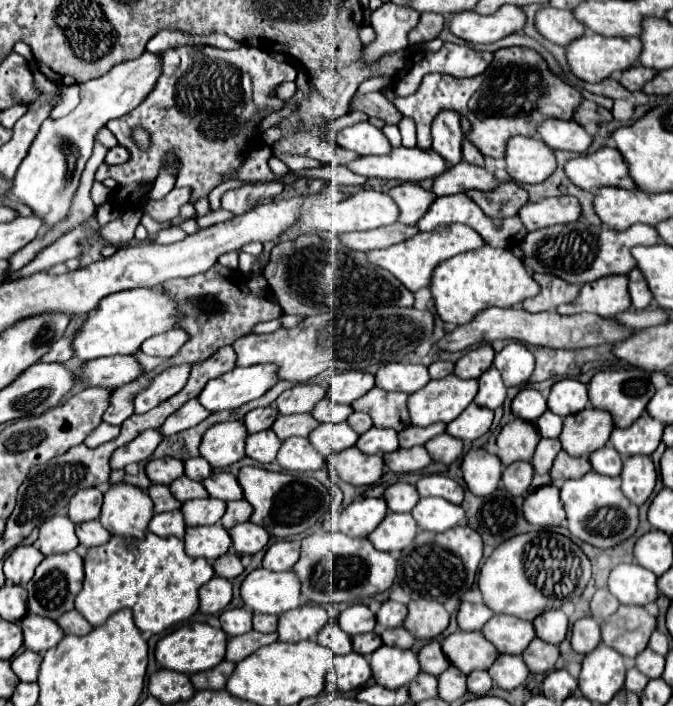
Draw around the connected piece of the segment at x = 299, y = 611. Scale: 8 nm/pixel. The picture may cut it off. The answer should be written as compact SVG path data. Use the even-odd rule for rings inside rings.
M305 604L279 616L277 634L281 642L299 642L307 638L313 640L327 622L329 622L329 614L323 606Z

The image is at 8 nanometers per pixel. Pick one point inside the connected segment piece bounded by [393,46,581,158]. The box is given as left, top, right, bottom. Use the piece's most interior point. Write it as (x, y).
(518, 91)

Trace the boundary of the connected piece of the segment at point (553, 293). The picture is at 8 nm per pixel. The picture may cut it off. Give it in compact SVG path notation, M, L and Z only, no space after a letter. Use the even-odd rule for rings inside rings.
M535 274L535 282L539 282L541 292L539 296L525 300L523 308L527 312L545 312L545 310L555 310L561 304L569 304L579 296L581 284L567 284L565 280L549 274Z

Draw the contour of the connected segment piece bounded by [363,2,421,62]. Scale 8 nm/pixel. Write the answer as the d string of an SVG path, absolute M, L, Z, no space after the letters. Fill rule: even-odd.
M385 2L381 8L377 8L371 14L371 26L377 32L377 40L373 44L367 44L363 50L365 62L375 62L377 58L405 50L409 46L407 34L411 28L419 22L419 12L407 6L397 6L393 2Z

